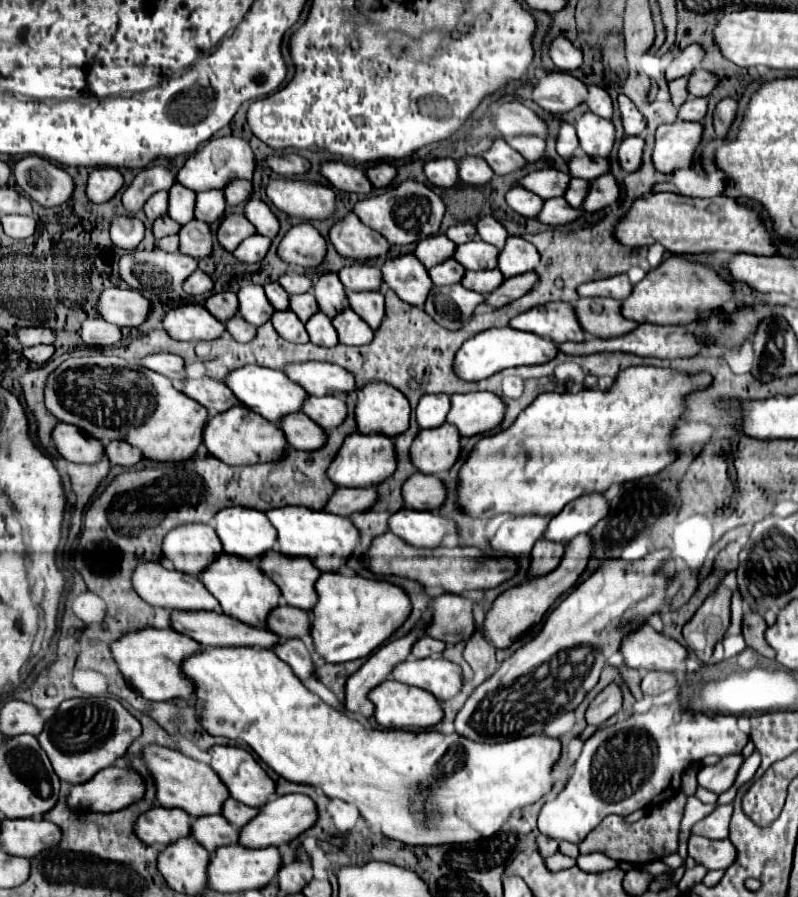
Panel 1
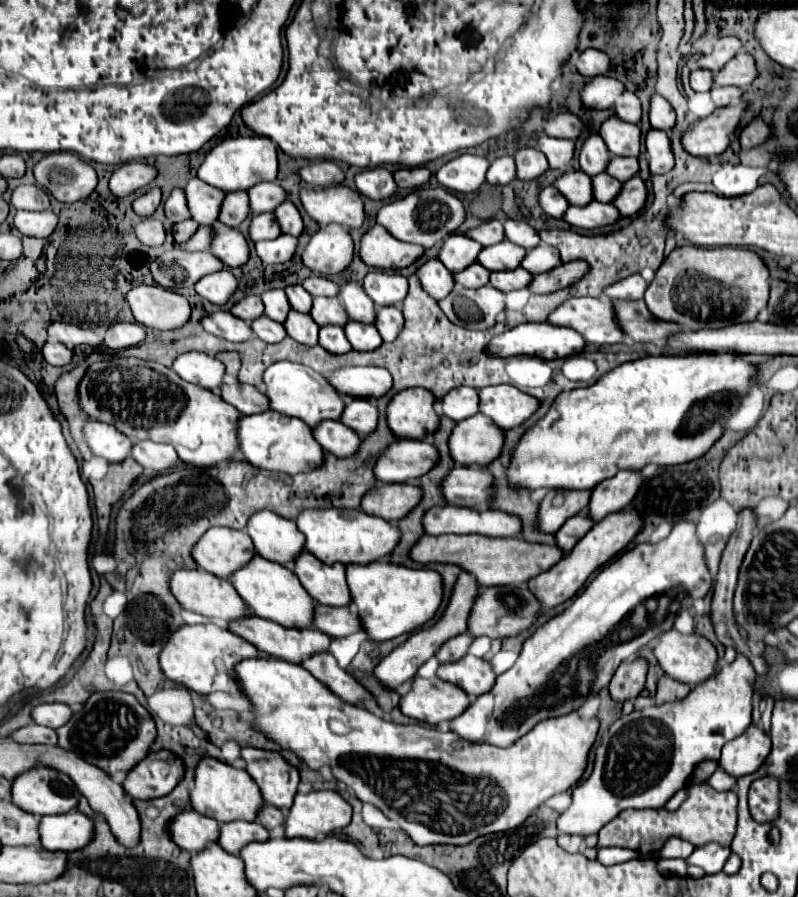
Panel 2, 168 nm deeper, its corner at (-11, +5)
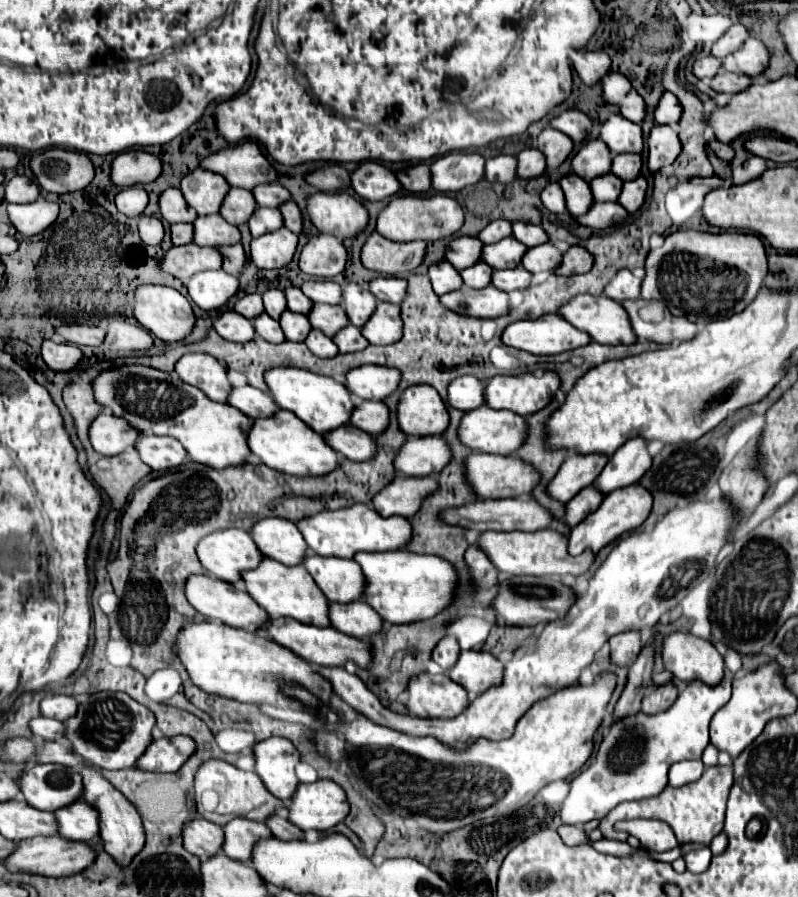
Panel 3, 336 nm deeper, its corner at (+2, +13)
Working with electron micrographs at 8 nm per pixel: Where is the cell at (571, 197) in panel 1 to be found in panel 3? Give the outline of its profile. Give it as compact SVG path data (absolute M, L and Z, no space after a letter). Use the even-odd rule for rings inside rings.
M607 172L607 174L601 174L601 176L593 178L589 182L589 186L591 186L593 198L597 202L615 202L617 194L621 194L623 180L619 180L613 172Z

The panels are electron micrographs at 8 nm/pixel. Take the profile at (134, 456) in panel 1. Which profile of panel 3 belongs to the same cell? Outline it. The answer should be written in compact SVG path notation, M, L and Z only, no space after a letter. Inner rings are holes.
M141 434L135 444L135 450L139 452L139 458L153 470L175 468L187 458L183 446L169 436Z

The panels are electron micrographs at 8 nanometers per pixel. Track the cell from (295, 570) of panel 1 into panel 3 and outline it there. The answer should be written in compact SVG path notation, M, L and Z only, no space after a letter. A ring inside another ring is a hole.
M307 554L303 566L331 602L347 604L361 598L361 586L365 582L361 582L361 568L353 560Z

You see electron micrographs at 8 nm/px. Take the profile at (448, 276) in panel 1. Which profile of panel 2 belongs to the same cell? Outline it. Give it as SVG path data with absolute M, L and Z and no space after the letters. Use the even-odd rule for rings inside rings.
M474 262L466 270L454 274L454 278L456 278L458 284L462 284L466 288L482 288L490 282L490 274L492 274L490 270L486 270L482 264Z

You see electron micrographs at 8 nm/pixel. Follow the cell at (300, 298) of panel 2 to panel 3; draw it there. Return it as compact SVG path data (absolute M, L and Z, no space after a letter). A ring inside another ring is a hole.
M295 286L285 288L285 298L287 298L287 308L291 312L307 314L309 306L313 306L313 302L309 302L309 298L305 298L305 294L299 288L295 288Z

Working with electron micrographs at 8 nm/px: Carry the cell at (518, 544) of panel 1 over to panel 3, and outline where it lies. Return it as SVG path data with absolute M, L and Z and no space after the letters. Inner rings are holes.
M569 454L555 478L547 484L547 494L553 500L567 504L573 496L577 496L583 488L593 484L593 478L603 470L607 458L591 454L589 458L577 458L577 454Z

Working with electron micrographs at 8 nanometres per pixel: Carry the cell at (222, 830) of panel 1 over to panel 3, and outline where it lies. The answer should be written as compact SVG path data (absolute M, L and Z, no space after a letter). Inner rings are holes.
M233 818L223 826L223 832L223 852L239 862L249 862L249 850L253 848L253 842L257 838L265 838L271 834L263 822L247 818Z

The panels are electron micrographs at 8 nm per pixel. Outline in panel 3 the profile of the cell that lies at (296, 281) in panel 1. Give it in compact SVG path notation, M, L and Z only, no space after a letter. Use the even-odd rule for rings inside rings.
M309 280L301 284L301 292L313 302L323 304L339 304L341 302L341 286L331 280Z

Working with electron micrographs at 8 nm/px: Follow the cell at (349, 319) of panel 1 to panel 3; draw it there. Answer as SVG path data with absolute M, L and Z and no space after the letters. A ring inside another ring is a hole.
M347 324L345 328L341 328L335 336L333 336L335 344L339 346L339 352L357 352L365 346L369 346L369 342L363 338L361 334L361 328L353 326L353 324Z

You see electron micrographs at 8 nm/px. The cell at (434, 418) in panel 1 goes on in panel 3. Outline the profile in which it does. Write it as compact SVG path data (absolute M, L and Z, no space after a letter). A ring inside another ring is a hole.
M461 376L451 380L449 388L447 388L447 398L445 402L457 410L469 412L477 406L483 406L485 402L481 402L481 388L485 386L483 380L477 380L473 376Z

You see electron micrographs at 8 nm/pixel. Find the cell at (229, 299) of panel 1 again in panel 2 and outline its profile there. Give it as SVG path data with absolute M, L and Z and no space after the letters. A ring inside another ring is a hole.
M246 296L232 308L232 314L246 320L246 322L252 322L254 318L260 318L264 314L262 300L258 296Z

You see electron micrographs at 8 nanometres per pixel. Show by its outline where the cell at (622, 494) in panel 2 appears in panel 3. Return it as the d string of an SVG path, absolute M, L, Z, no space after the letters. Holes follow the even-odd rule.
M641 438L627 440L625 446L609 458L607 466L601 470L601 474L595 480L595 488L601 494L609 494L615 488L625 488L635 484L651 466L651 456L647 452L647 444L641 442Z

